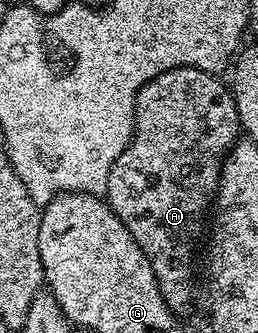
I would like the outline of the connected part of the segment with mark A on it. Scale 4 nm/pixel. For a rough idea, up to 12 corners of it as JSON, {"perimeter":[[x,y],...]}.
{"perimeter":[[211,71],[136,95],[106,202],[166,305],[192,303],[192,243],[241,131]]}

